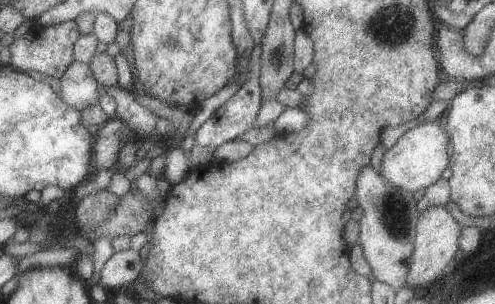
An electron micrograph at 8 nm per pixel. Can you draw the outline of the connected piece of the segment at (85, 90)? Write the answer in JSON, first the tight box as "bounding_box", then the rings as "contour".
{"bounding_box":[60,61,100,111],"contour":[[[73,61],[67,72],[60,78],[60,96],[80,111],[99,104],[100,90],[90,64]]]}

